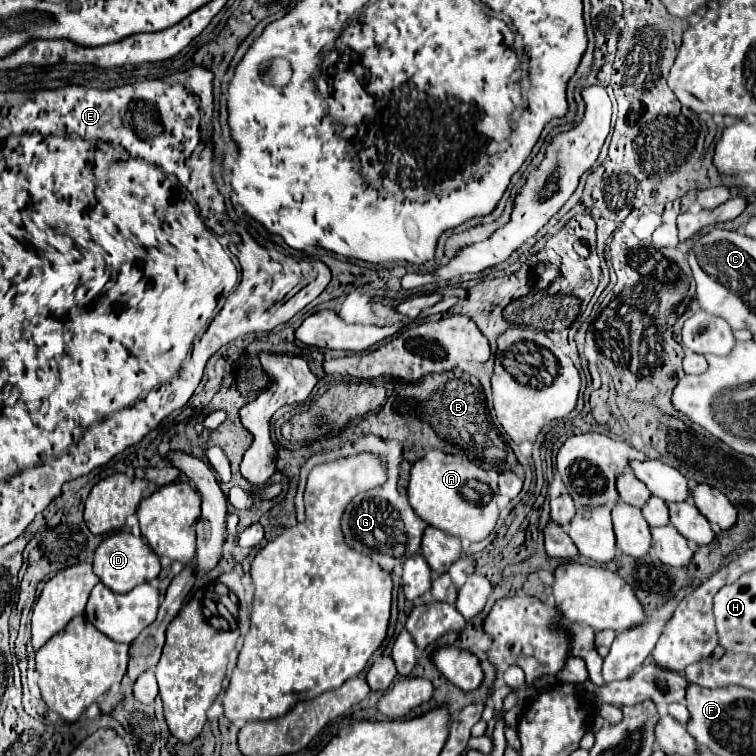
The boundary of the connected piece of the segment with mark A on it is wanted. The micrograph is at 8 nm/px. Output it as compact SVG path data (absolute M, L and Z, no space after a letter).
M430 450L422 460L418 460L412 466L408 484L408 500L424 522L458 538L468 538L470 542L480 542L494 530L498 520L496 492L498 486L494 476L466 458L442 450Z

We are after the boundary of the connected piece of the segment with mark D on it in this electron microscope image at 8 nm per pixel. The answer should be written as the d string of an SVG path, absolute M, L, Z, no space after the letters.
M120 530L120 532L114 532L108 538L104 538L100 542L100 546L96 548L94 574L110 590L114 590L118 594L126 594L132 588L136 588L136 586L140 586L144 582L152 582L154 578L158 578L158 574L160 574L160 560L150 550L150 546L146 544L144 538L138 538L138 536L130 534L130 532Z

